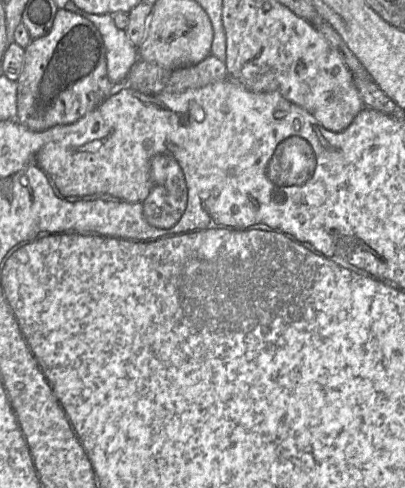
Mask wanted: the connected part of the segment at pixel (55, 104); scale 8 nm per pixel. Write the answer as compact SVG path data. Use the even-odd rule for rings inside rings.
M64 8L58 9L53 25L48 34L43 37L33 39L25 48L24 64L20 76L17 80L17 121L31 131L44 131L57 125L73 124L82 117L96 109L105 99L113 94L114 84L108 77L106 49L101 33L97 27L88 19Z

